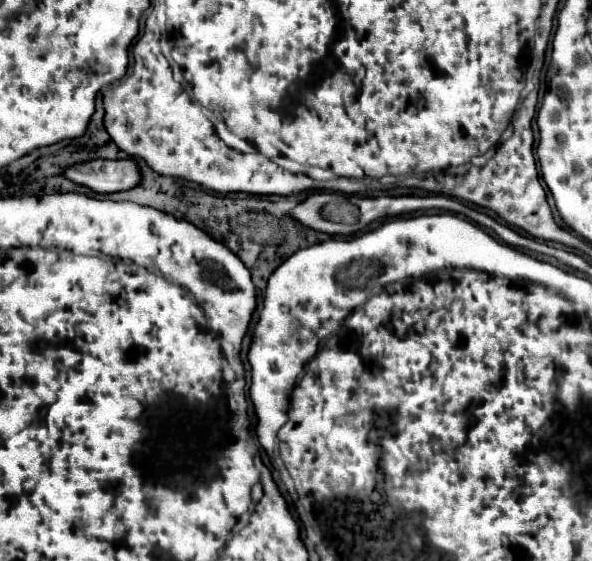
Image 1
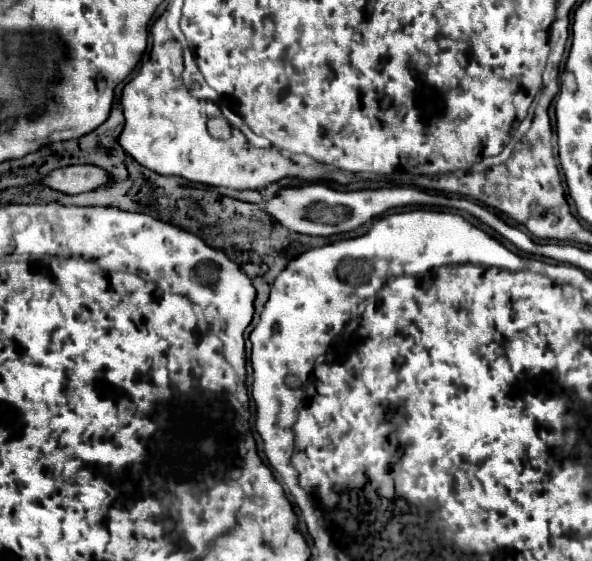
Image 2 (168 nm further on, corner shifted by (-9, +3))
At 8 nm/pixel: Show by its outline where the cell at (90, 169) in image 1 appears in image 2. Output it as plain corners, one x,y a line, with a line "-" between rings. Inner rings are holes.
84,164
84,166
66,166
52,170
46,178
42,178
42,184
64,194
82,194
92,188
100,188
104,180
108,180
108,176
104,176
100,168

